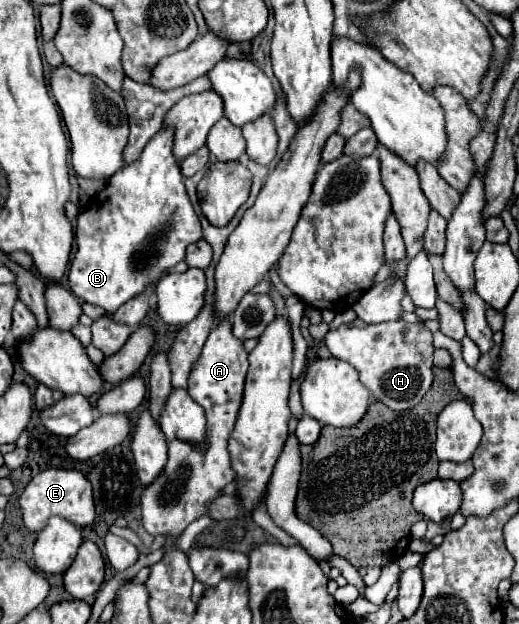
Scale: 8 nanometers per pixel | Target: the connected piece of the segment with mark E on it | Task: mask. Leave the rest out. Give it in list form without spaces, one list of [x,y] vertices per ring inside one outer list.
[[[45,469],[37,473],[29,485],[25,487],[23,495],[19,497],[19,505],[23,511],[23,523],[29,531],[39,533],[45,529],[49,517],[57,515],[67,521],[71,521],[77,527],[85,527],[93,523],[95,519],[95,503],[93,493],[87,477],[79,471],[67,471],[67,469]]]

